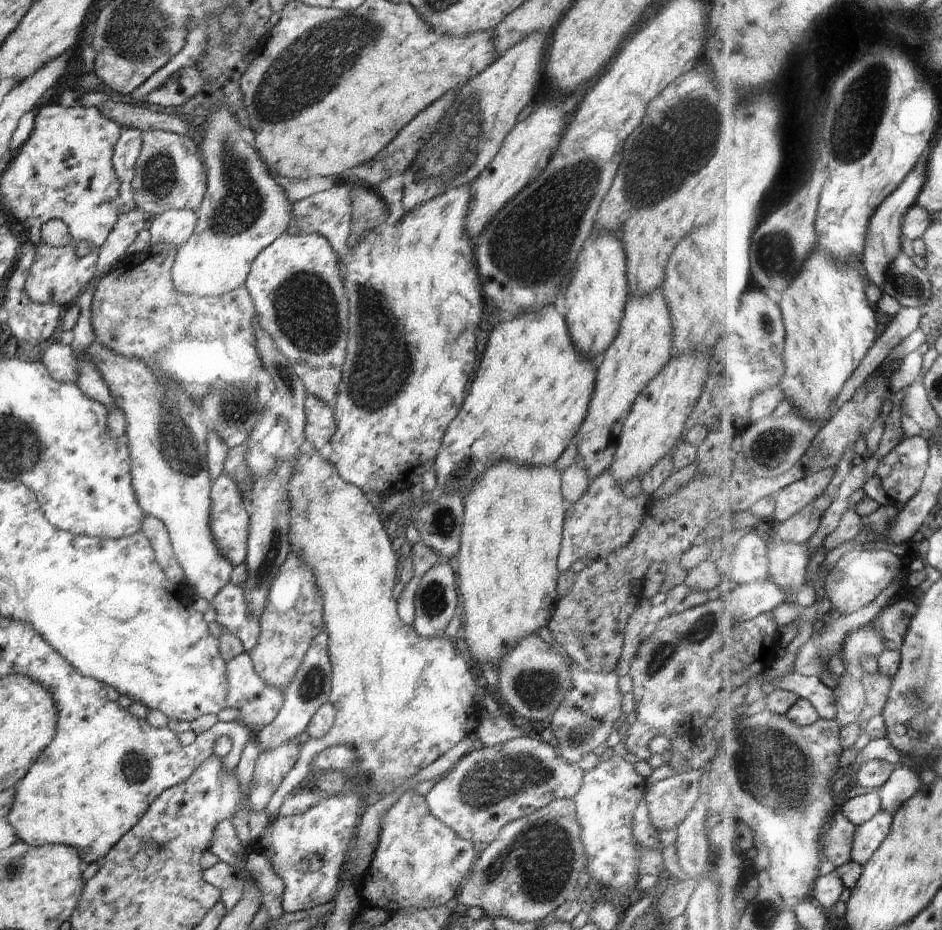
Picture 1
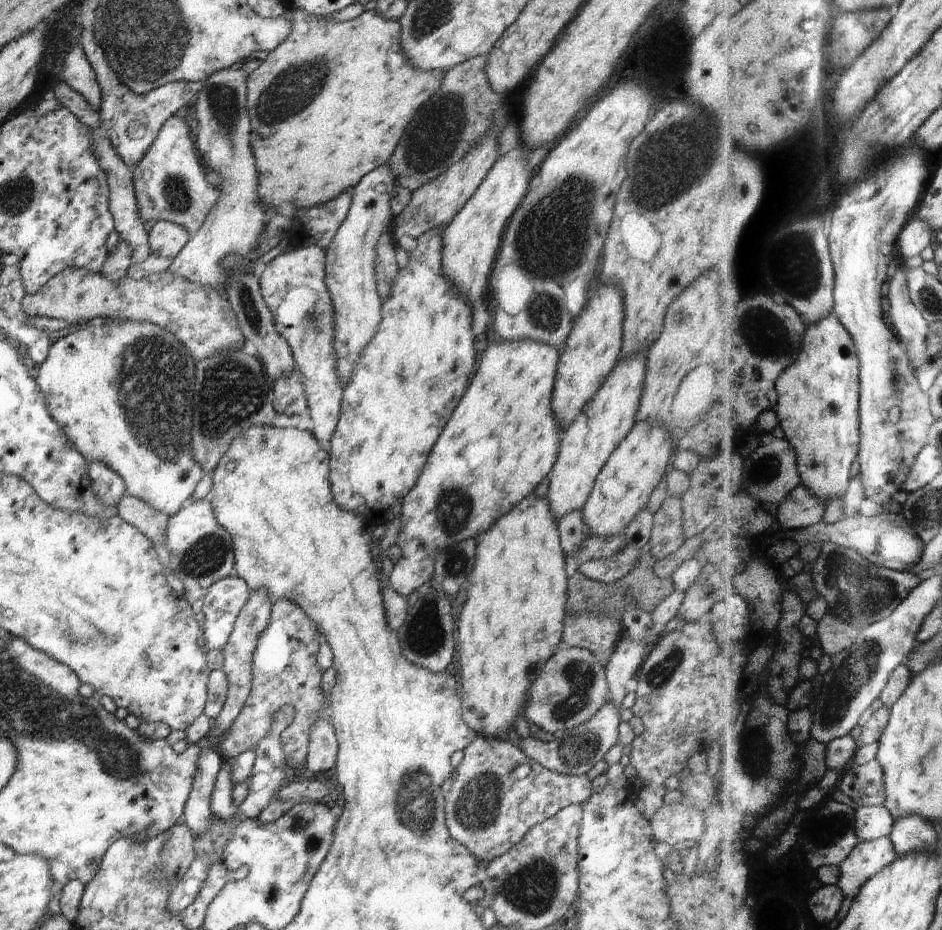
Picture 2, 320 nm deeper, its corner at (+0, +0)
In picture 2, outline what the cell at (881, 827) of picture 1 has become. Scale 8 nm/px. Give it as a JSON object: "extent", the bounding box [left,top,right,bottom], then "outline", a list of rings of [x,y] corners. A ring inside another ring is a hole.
{"extent":[840,838,898,900],"outline":[[[890,838],[860,841],[854,852],[841,864],[840,888],[851,900],[856,900],[864,885],[882,870],[895,864],[898,856]]]}

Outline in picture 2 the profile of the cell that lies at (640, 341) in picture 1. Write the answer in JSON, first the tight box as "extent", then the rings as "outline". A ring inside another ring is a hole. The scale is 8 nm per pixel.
{"extent":[545,353,645,522],"outline":[[[636,353],[633,357],[619,360],[594,398],[562,432],[555,465],[547,476],[548,494],[545,498],[556,522],[568,513],[583,509],[600,470],[635,425],[645,377],[645,354]]]}

